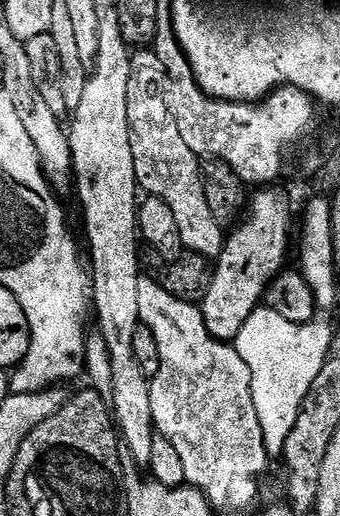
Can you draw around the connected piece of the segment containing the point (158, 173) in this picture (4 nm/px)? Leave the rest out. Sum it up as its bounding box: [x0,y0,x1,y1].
[126,48,226,260]

